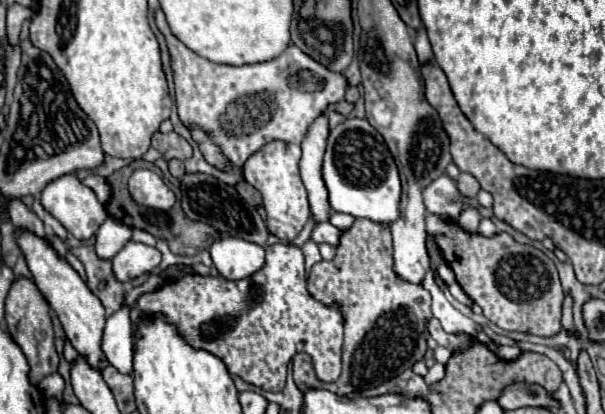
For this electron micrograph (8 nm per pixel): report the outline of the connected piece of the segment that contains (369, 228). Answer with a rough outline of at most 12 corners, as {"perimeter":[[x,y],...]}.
{"perimeter":[[358,218],[308,292],[344,318],[344,396],[424,358],[430,294],[394,274],[386,226]]}

